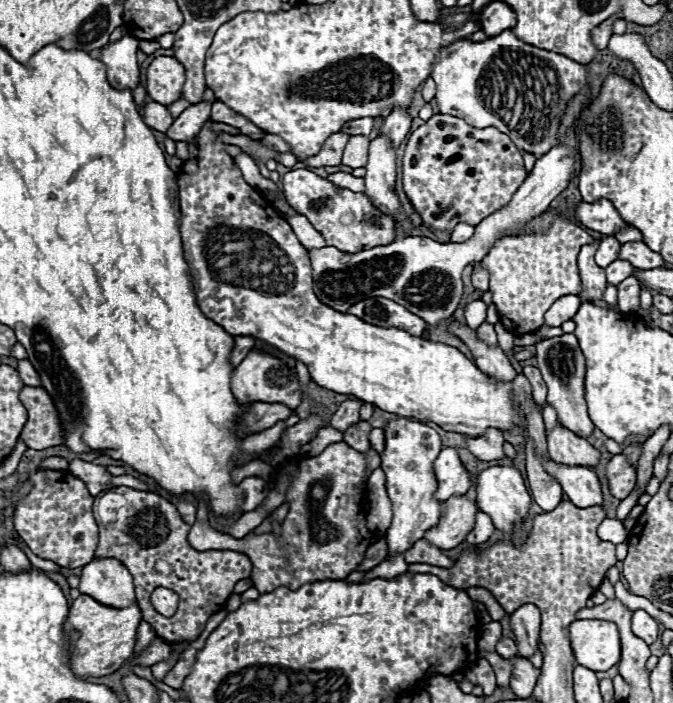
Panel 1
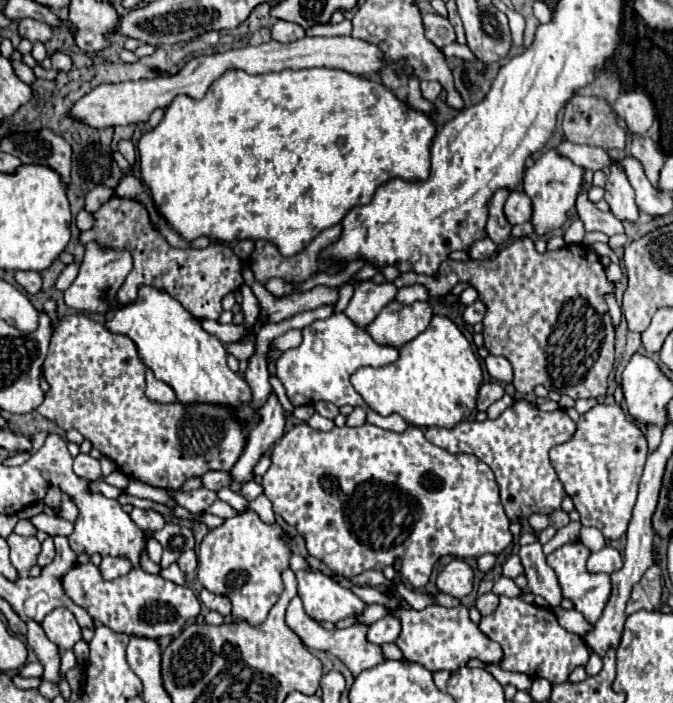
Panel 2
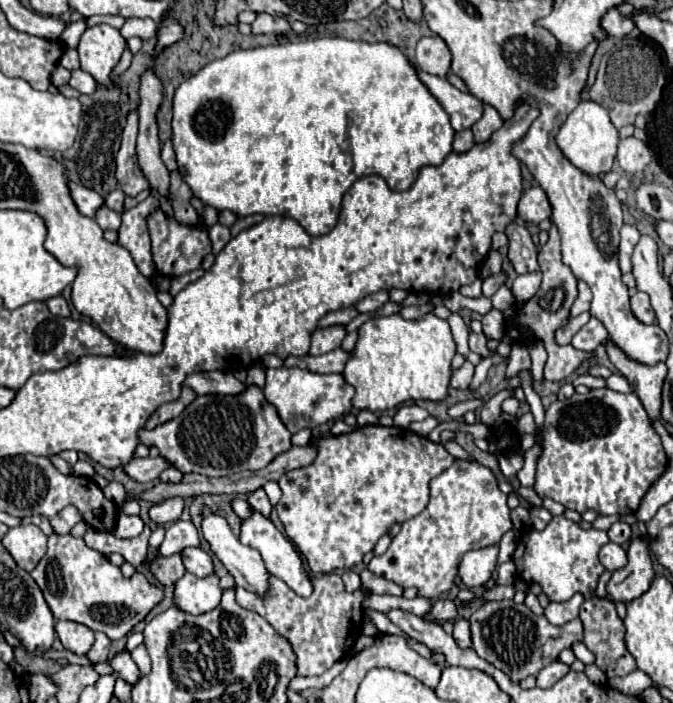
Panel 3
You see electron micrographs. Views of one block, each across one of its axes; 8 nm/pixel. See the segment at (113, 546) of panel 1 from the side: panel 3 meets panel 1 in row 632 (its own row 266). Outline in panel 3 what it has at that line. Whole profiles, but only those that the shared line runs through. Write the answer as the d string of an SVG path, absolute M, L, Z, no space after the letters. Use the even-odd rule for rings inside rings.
M162 210L154 212L148 218L148 230L150 230L150 238L152 238L152 254L154 254L156 270L168 278L174 278L174 276L200 268L202 258L212 250L206 230L178 224L174 218L168 218Z

